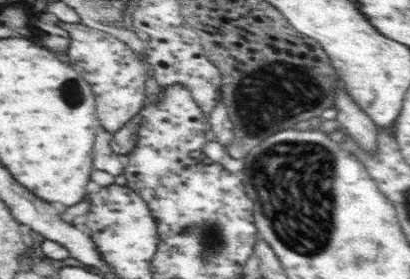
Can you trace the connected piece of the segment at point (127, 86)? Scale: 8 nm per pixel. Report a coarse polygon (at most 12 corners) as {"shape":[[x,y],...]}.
{"shape":[[83,24],[69,32],[70,66],[91,86],[103,129],[144,104],[147,73],[121,40]]}

